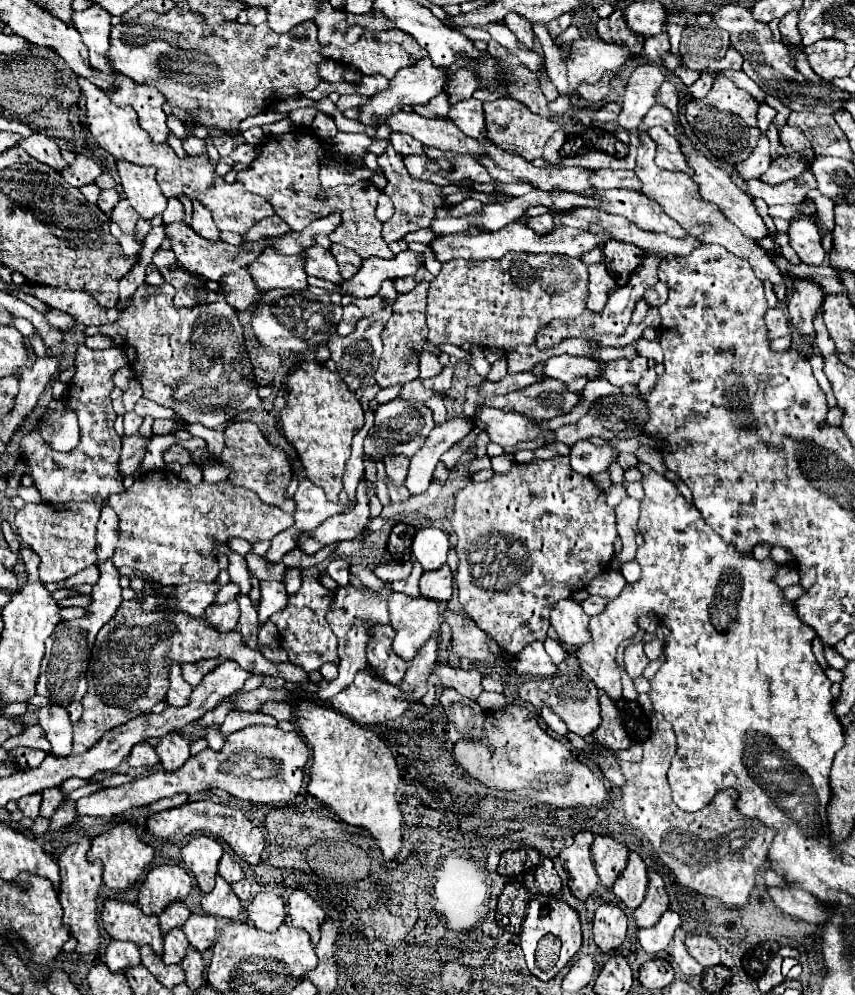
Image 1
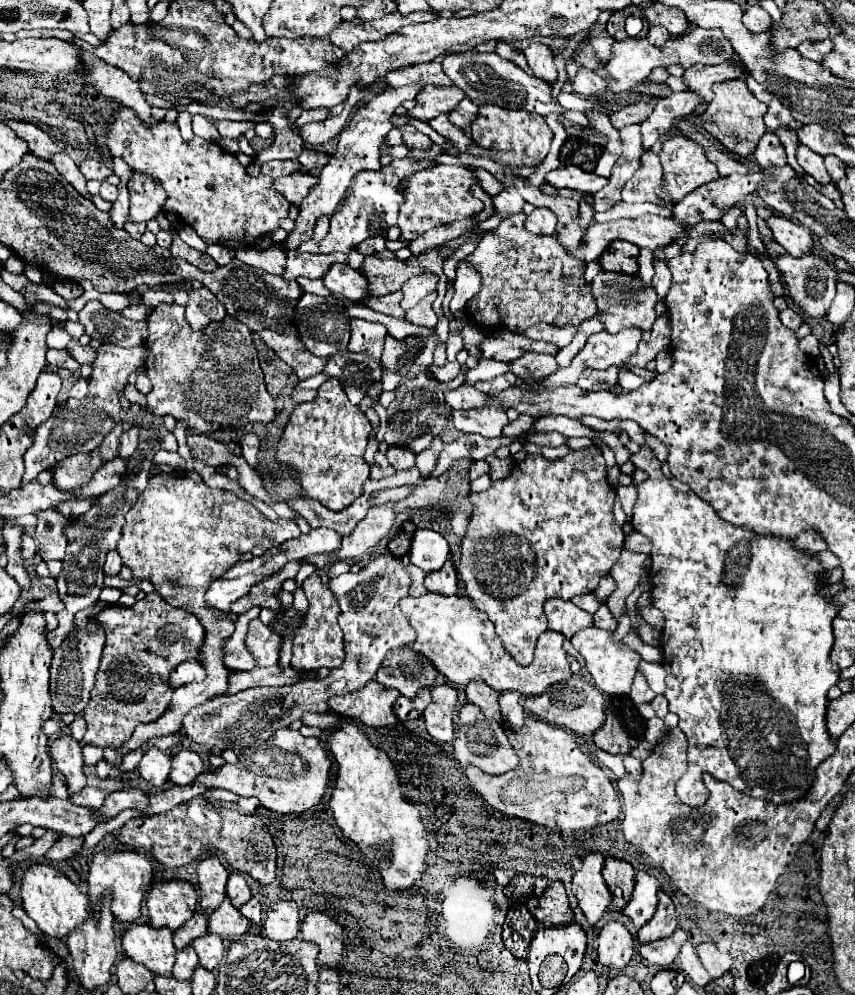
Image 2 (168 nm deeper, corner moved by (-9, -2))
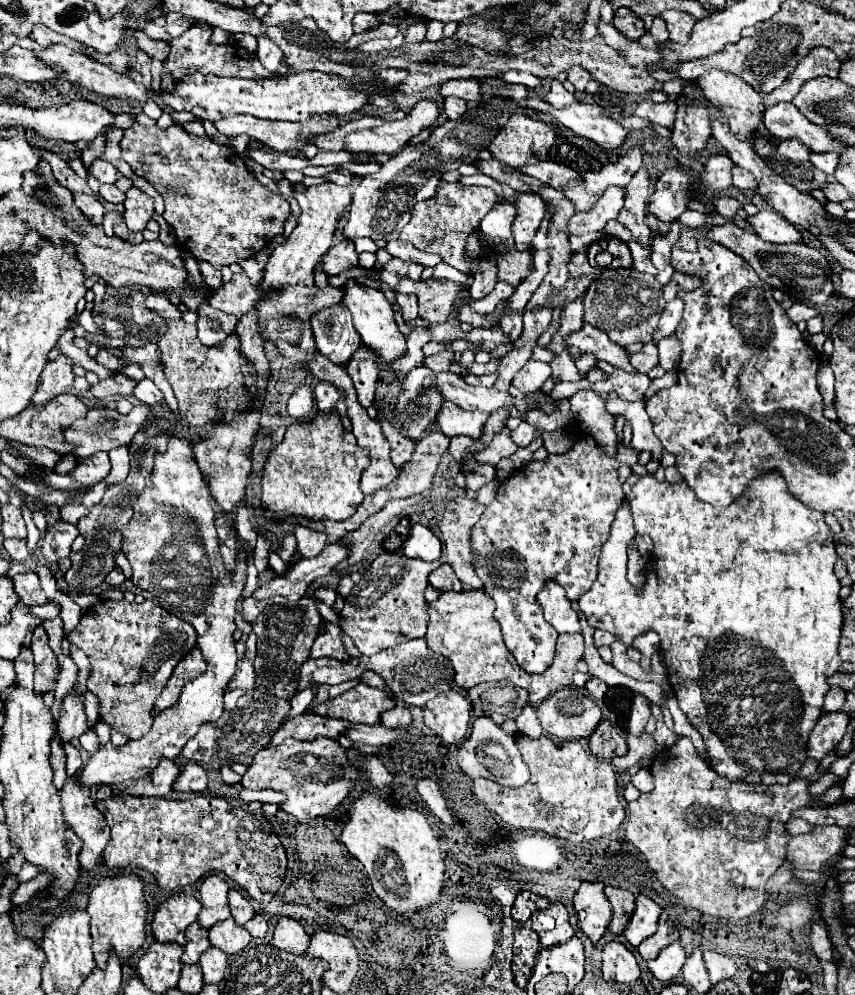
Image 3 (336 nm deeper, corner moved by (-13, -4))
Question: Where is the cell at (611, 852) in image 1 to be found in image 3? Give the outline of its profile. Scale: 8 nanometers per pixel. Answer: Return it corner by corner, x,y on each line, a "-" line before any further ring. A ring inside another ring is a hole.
606,886
606,898
612,904
612,922
610,922
610,932
612,934
622,934
630,922
630,916
634,912
634,894
628,890
618,890
612,886

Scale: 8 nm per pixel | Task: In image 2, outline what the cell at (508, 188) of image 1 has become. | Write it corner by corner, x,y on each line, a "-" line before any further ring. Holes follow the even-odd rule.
472,168
475,177
481,181
482,189
491,197
500,193
502,190
501,184
497,179
488,171
482,168

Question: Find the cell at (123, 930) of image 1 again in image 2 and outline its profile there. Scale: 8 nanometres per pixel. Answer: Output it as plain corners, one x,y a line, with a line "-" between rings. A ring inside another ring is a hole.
130,924
122,934
124,954
148,966
148,970
172,976
176,948
172,944
170,928
154,928
150,924

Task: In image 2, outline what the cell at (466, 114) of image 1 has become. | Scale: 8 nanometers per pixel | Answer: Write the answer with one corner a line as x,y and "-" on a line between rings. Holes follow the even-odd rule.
464,98
462,102
460,102
460,106
456,108
456,110
452,110
452,114
448,116
448,120
454,124
454,126
458,126
458,128
468,128
474,120
478,118
478,106
470,100
470,98

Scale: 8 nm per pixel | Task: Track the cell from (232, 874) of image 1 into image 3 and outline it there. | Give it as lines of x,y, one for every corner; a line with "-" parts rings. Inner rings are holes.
230,890
228,892
228,906
230,906
232,918
234,918
234,922
238,926
244,926
254,916
250,900
246,896
242,896
238,890

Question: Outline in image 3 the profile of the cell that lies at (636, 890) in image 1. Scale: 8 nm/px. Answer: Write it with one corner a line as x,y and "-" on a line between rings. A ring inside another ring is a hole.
638,894
636,896
636,910
630,918
626,932
624,932
626,940
636,948
642,940
652,936
658,926
658,916
660,916
660,906
654,904
644,894

